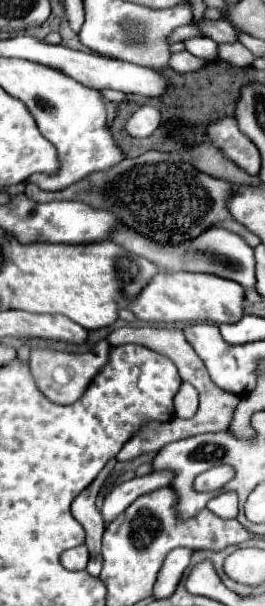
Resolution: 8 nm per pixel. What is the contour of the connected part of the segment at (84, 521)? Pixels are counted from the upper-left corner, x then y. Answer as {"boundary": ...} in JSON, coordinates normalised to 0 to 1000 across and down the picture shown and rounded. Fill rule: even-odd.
{"boundary":[[[419,756],[396,772],[374,779],[374,785],[321,805],[321,812],[306,812],[275,832],[268,832],[268,848],[283,851],[283,858],[321,871],[328,878],[328,904],[336,904],[336,931],[328,931],[328,944],[343,950],[374,950],[381,944],[381,934],[389,934],[389,924],[381,924],[381,884],[389,884],[389,875],[396,875],[396,865],[381,861],[381,845],[366,842],[358,835],[358,825],[366,825],[366,815],[389,802],[389,795],[404,792],[404,785],[426,779],[426,769],[442,766],[434,756]]]}

